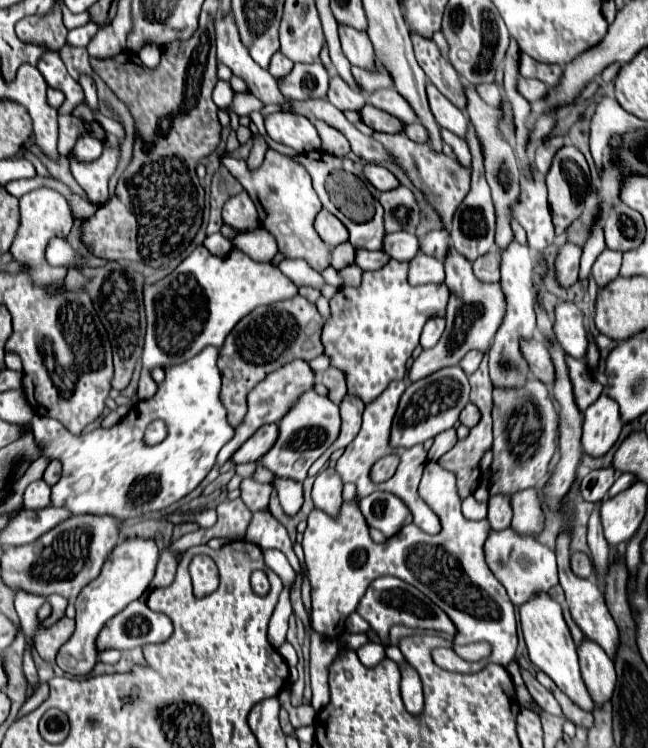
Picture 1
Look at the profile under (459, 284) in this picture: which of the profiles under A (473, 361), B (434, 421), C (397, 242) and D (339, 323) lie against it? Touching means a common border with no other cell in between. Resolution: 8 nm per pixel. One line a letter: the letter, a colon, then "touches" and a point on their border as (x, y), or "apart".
A: touches (471, 350)
B: touches (434, 372)
C: apart
D: touches (448, 297)

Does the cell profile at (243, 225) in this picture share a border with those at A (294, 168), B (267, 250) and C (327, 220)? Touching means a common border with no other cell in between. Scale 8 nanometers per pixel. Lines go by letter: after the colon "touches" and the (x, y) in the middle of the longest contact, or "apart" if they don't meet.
A: touches (255, 206)
B: touches (249, 230)
C: apart

